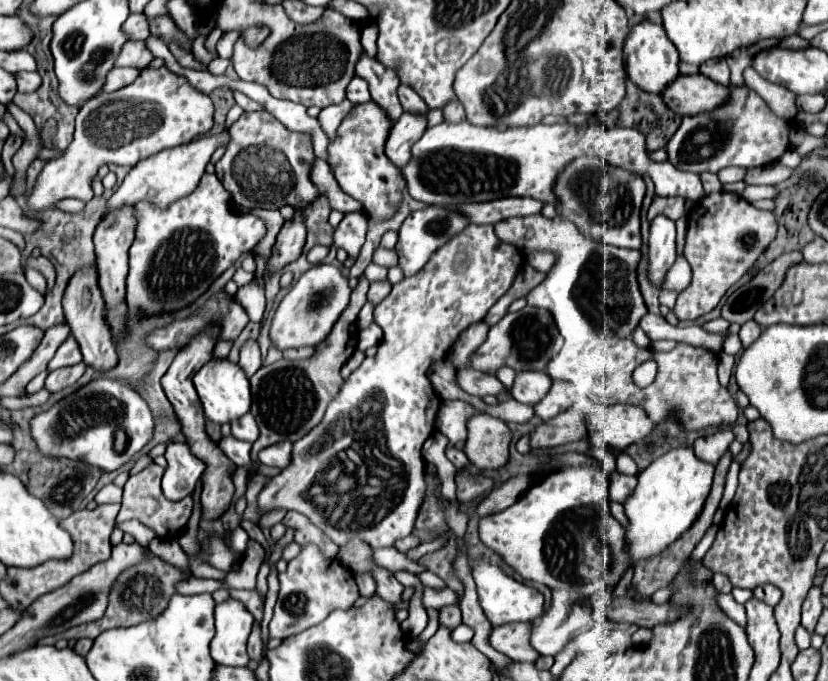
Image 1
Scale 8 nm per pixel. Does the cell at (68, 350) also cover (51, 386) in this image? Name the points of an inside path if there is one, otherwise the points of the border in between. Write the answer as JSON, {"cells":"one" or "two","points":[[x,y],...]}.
{"cells":"two","points":[[49,372],[53,372],[54,370],[65,368],[68,366],[75,366],[76,364],[79,364],[83,361]]}

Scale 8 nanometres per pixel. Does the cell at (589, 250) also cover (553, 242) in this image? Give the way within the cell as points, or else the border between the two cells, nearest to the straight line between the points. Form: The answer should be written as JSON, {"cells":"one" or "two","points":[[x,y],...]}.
{"cells":"one","points":[[571,251]]}

